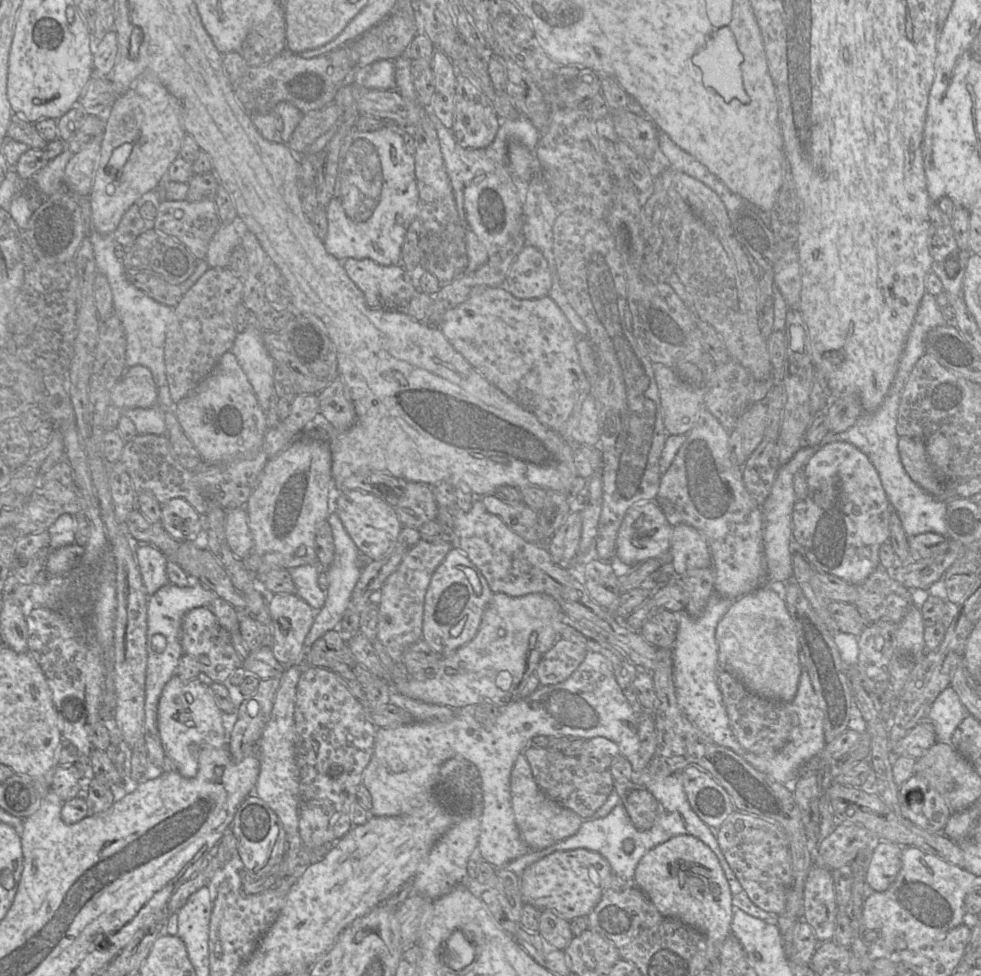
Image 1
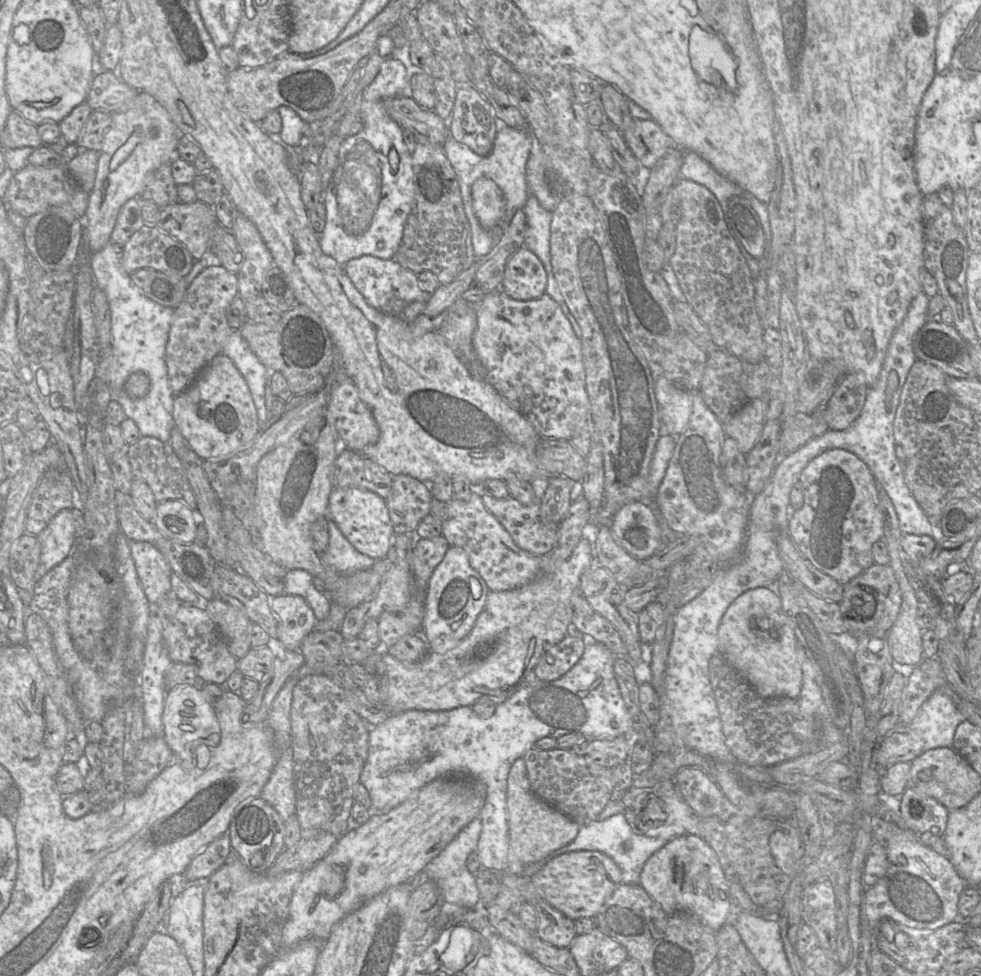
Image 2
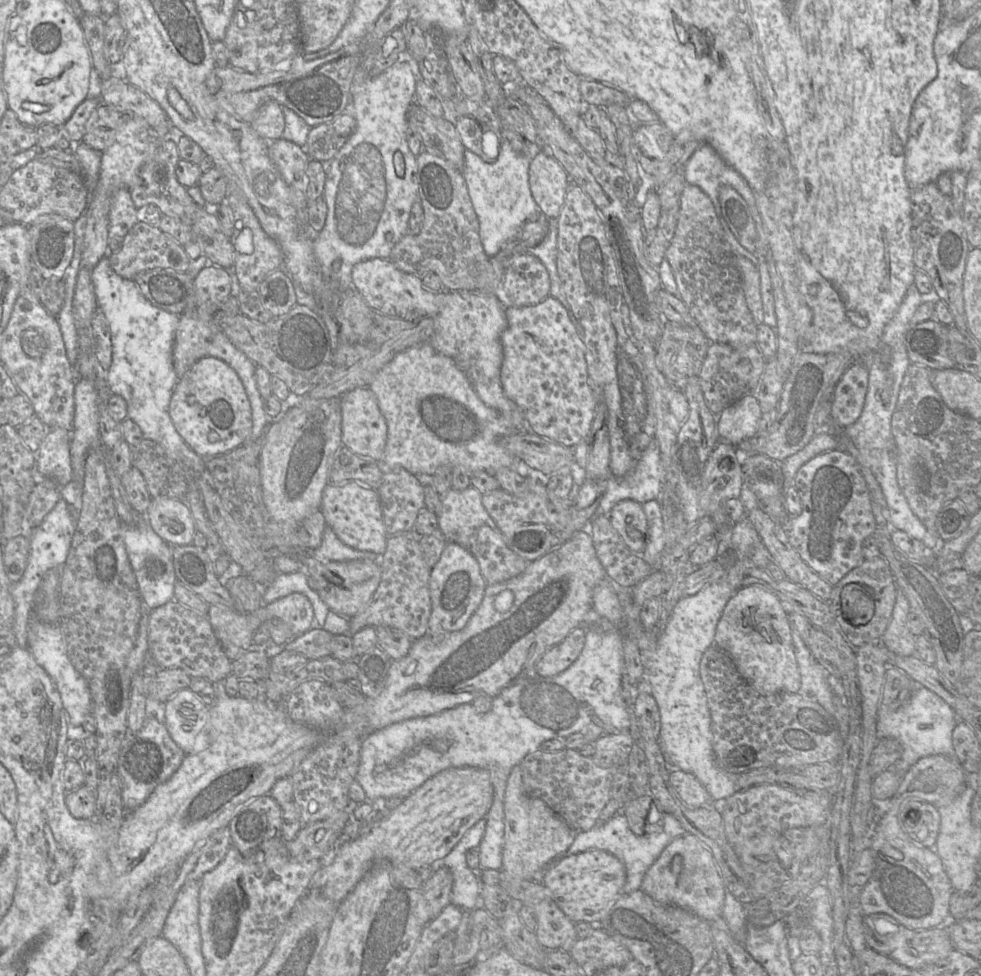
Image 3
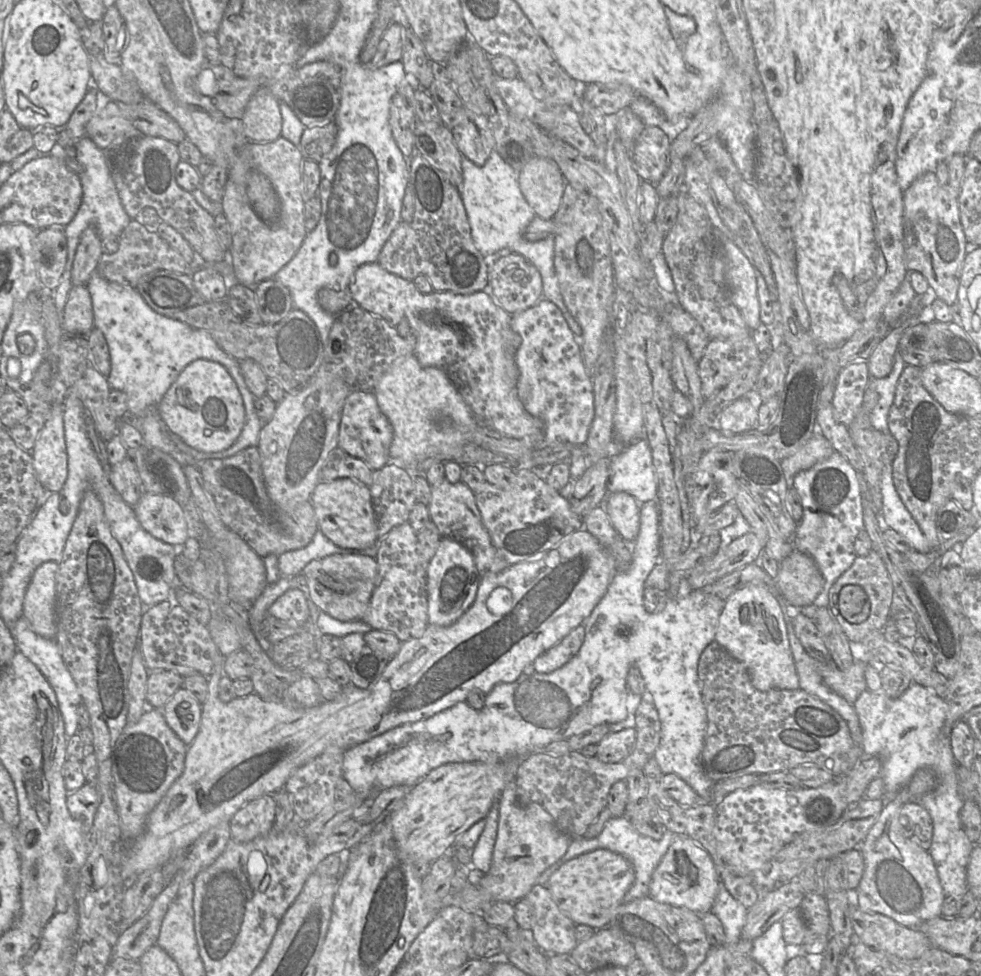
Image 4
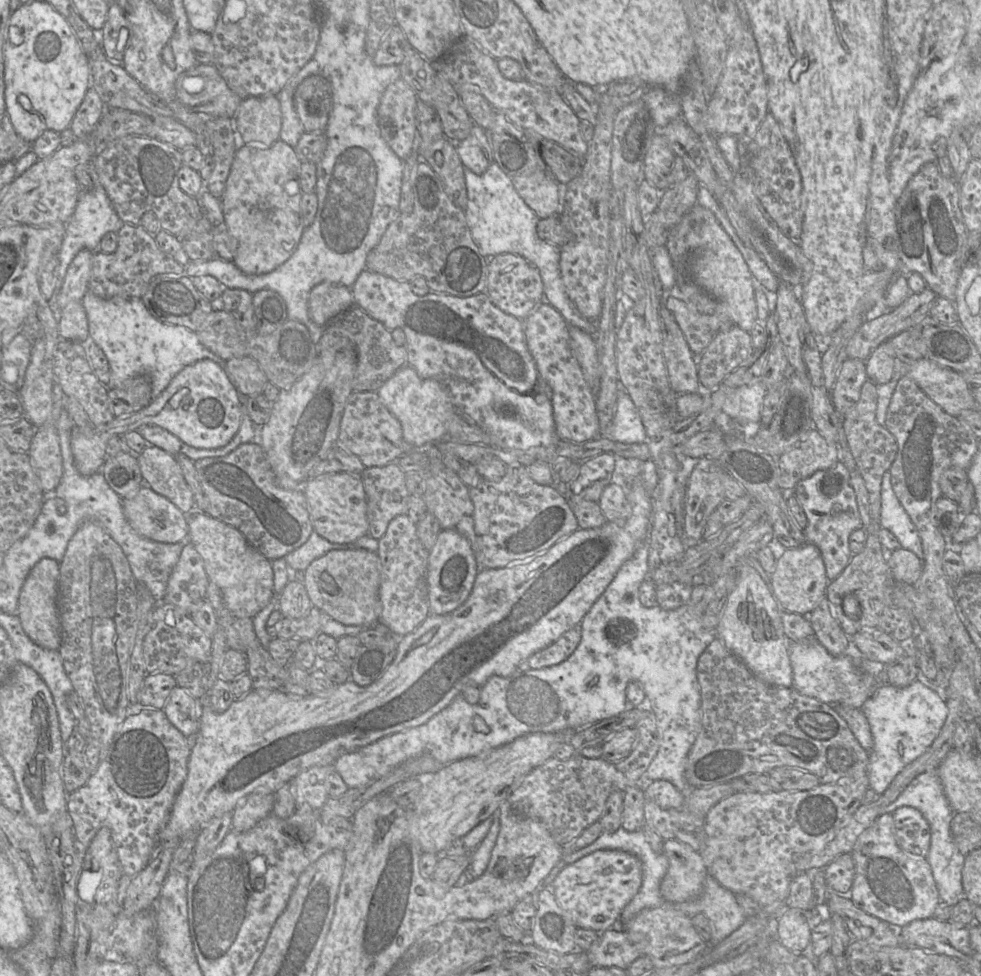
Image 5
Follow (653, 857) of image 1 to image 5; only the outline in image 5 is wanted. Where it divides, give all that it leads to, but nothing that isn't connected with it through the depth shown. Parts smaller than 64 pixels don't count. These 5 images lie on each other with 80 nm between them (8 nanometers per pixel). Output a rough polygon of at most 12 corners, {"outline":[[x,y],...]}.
{"outline":[[664,840],[660,885],[676,904],[700,896],[709,875],[700,853]]}

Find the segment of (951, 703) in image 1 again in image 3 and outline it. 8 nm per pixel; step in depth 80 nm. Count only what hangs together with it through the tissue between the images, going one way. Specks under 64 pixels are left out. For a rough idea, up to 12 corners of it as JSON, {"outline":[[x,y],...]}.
{"outline":[[925,687],[877,720],[878,740],[902,747],[889,769],[956,758],[954,710]]}

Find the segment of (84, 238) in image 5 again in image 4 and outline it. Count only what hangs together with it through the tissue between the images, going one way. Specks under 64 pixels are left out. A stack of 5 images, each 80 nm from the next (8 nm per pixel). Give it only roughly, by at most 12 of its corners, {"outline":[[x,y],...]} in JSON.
{"outline":[[88,136],[74,144],[83,196],[63,227],[67,262],[53,292],[61,327],[82,233],[120,236],[132,220],[121,203],[106,152]]}

